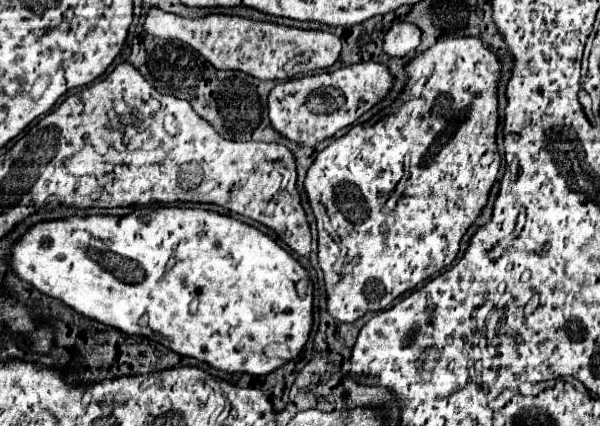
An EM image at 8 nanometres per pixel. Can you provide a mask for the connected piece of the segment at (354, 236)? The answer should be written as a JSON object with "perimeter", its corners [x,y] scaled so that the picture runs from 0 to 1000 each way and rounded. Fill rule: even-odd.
{"perimeter":[[[792,87],[742,92],[682,138],[675,176],[678,195],[658,232],[652,270],[585,298],[578,317],[542,345],[512,401],[512,462],[528,509],[528,599],[542,646],[545,730],[562,754],[588,758],[615,730],[635,730],[675,683],[748,627],[768,556],[805,491],[828,415],[835,378],[825,345],[832,148],[818,115]],[[678,364],[685,369],[678,439],[655,491],[642,495],[648,458],[672,415]],[[538,519],[552,519],[552,528],[542,533]]]}

